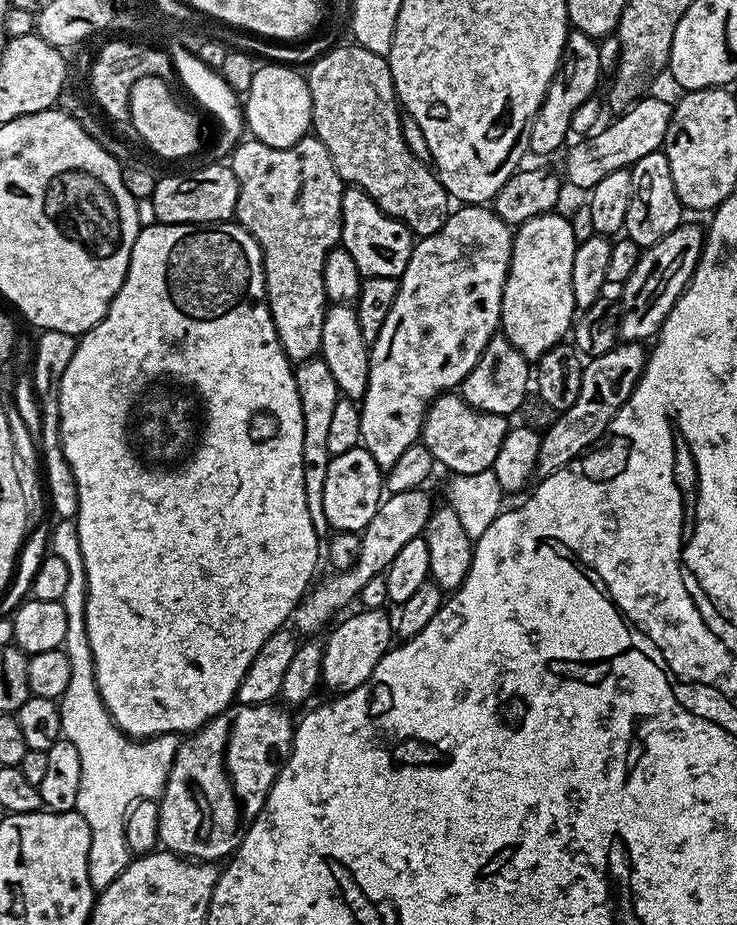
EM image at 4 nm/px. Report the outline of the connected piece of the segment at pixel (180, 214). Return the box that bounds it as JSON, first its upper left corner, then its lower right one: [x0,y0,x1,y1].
[150,162,238,224]

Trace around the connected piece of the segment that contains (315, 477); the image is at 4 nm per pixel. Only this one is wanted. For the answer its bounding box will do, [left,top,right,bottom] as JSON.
[294,360,342,538]

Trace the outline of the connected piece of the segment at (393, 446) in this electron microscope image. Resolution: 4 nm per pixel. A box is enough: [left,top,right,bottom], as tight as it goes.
[360,206,513,470]

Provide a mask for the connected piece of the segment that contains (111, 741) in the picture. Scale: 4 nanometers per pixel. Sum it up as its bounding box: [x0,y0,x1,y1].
[51,520,178,889]

